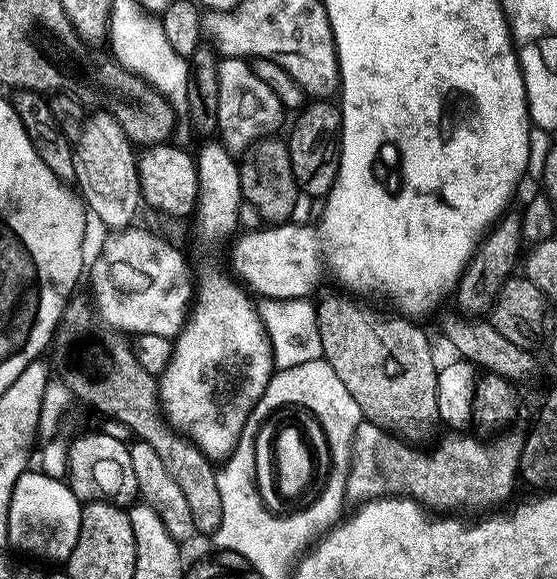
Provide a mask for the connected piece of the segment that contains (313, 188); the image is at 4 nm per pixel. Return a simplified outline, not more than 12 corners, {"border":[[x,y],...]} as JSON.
{"border":[[315,98],[298,113],[287,149],[300,193],[326,197],[343,113]]}

